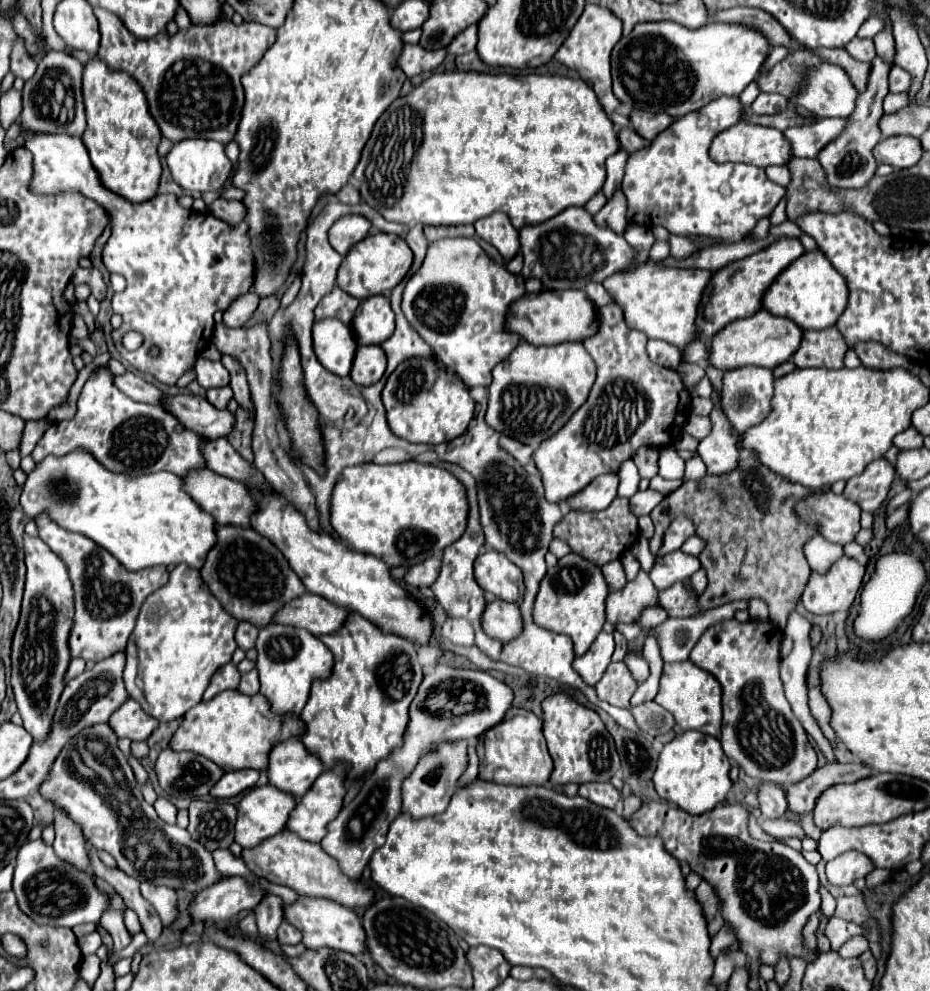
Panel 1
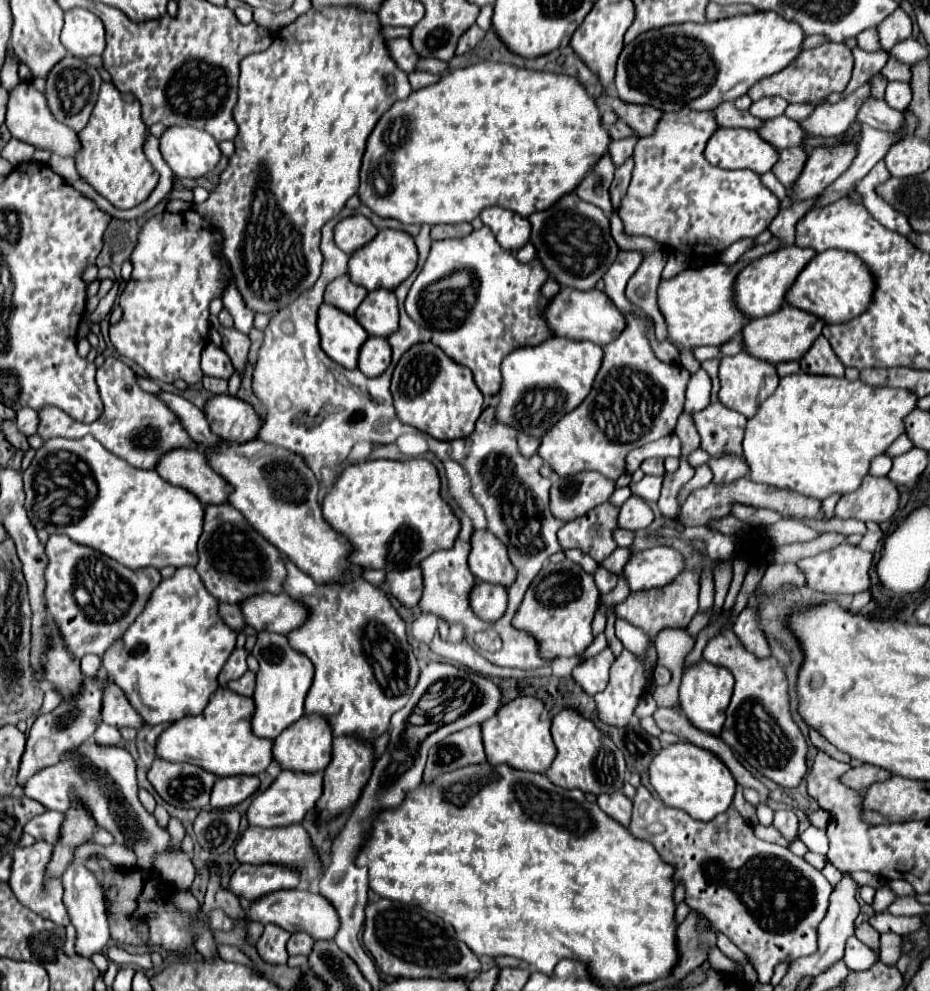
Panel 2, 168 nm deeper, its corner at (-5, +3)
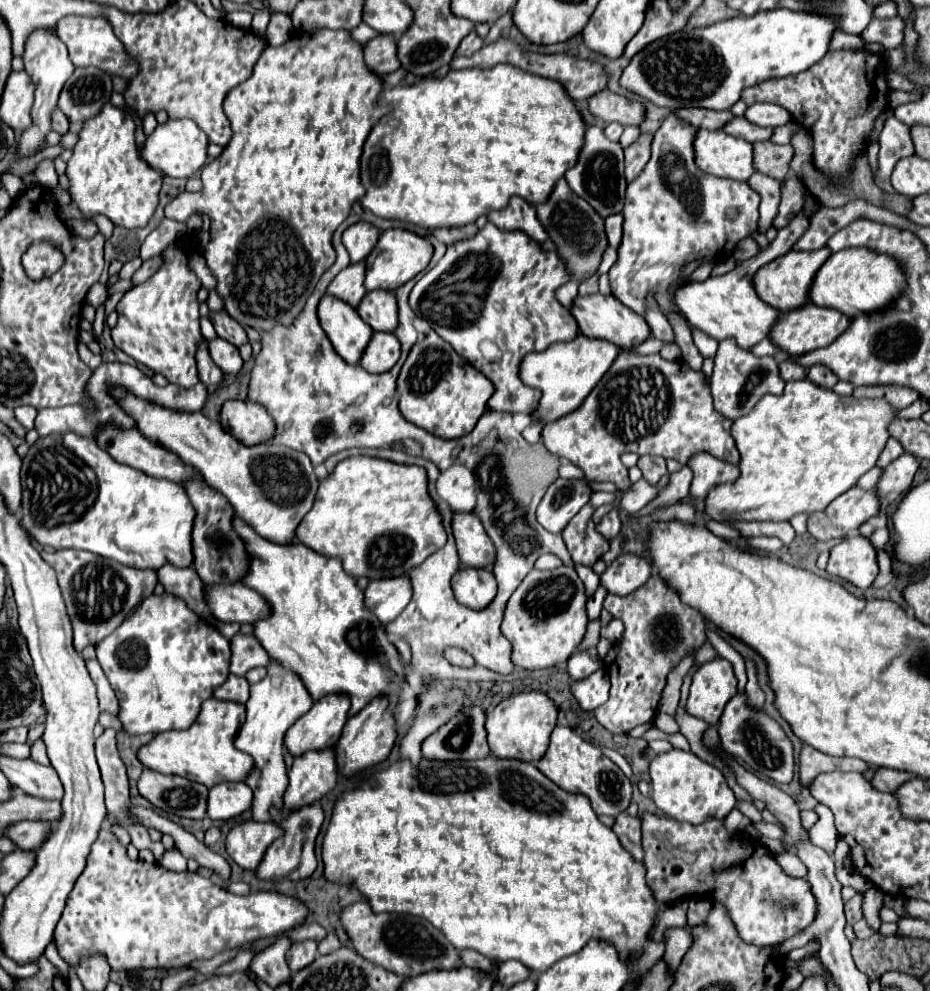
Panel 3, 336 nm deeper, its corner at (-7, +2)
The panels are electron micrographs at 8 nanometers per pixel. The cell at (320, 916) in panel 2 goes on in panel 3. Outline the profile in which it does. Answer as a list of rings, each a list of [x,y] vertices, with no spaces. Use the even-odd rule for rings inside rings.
[[[102,826],[98,840],[92,844],[92,850],[88,854],[88,864],[86,864],[84,872],[80,874],[80,878],[76,880],[74,890],[68,896],[66,910],[64,910],[64,914],[62,914],[62,918],[60,918],[58,926],[56,926],[56,932],[54,932],[54,942],[56,942],[58,954],[70,966],[78,966],[80,960],[86,958],[86,956],[104,954],[108,958],[108,964],[110,964],[112,970],[134,970],[134,968],[156,968],[156,966],[162,966],[162,968],[182,968],[182,966],[188,966],[194,960],[212,958],[214,954],[218,954],[222,950],[238,948],[238,946],[248,944],[248,942],[258,940],[258,938],[274,938],[274,936],[278,936],[278,934],[282,934],[282,932],[298,926],[306,916],[308,916],[308,908],[304,908],[304,904],[300,900],[284,896],[284,894],[278,894],[278,892],[256,892],[256,894],[236,896],[236,894],[228,892],[226,888],[214,884],[210,878],[202,878],[200,874],[192,874],[188,870],[184,870],[184,872],[172,872],[172,870],[168,870],[168,868],[164,868],[160,864],[150,864],[150,862],[144,862],[144,860],[130,860],[128,854],[126,854],[126,848],[118,842],[118,838],[110,832],[110,828]]]

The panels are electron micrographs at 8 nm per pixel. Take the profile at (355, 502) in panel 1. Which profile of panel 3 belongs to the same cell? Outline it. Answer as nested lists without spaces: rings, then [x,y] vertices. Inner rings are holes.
[[[350,456],[338,462],[336,468],[324,480],[320,480],[316,502],[298,524],[296,538],[320,554],[334,554],[342,558],[344,570],[350,576],[364,576],[368,580],[408,574],[408,570],[420,566],[432,552],[438,552],[446,544],[442,518],[426,492],[426,470],[420,466],[394,464],[370,456]]]

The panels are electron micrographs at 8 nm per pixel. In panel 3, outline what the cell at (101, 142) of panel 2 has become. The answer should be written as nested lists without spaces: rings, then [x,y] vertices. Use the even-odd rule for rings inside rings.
[[[106,104],[102,112],[96,118],[90,118],[84,122],[84,128],[80,132],[80,140],[72,150],[72,158],[68,160],[66,176],[68,176],[68,192],[72,196],[72,204],[80,210],[80,214],[86,220],[92,220],[98,214],[104,214],[110,218],[114,226],[120,228],[144,228],[148,220],[152,218],[156,206],[158,206],[158,192],[162,186],[162,174],[154,168],[150,168],[144,160],[138,156],[138,148],[134,142],[134,130],[136,124],[128,112],[122,112],[114,108],[112,104]]]

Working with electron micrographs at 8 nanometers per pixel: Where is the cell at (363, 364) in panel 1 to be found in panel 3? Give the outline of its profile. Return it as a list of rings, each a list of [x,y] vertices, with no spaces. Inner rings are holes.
[[[374,332],[360,366],[372,374],[388,372],[400,358],[400,342],[392,332]]]

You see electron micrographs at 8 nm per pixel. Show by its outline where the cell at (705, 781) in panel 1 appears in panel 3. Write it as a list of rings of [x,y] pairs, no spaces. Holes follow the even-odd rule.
[[[674,748],[666,754],[658,754],[650,762],[650,782],[654,802],[668,818],[702,824],[708,820],[724,820],[736,806],[736,796],[728,788],[724,774],[692,752]]]

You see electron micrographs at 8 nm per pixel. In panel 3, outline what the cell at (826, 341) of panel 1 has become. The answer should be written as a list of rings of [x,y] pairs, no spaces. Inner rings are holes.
[[[812,366],[808,370],[808,380],[814,382],[816,386],[822,386],[822,388],[834,388],[834,384],[838,382],[838,378],[826,368],[826,366]]]

